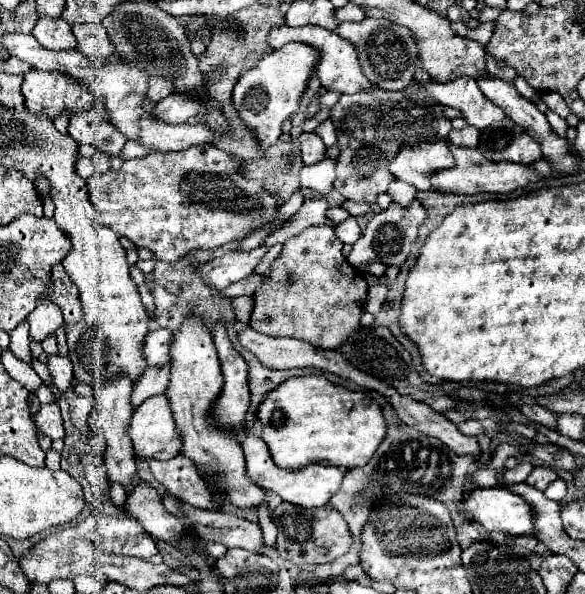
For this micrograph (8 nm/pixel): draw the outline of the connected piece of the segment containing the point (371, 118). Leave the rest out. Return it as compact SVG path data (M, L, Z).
M424 83L414 95L380 89L340 95L338 103L330 109L330 121L336 127L340 149L336 159L334 189L344 199L364 201L368 205L374 205L376 197L386 193L388 185L394 181L388 165L402 147L412 147L414 143L426 141L442 141L452 131L450 119L444 117L444 107L426 95Z

